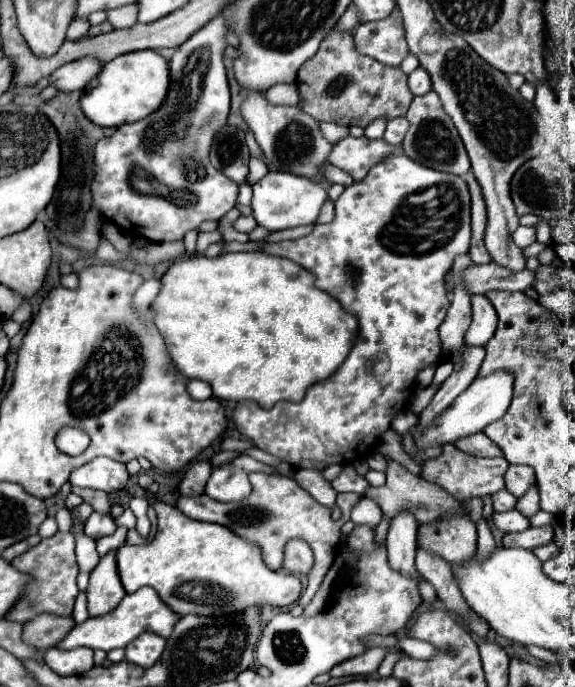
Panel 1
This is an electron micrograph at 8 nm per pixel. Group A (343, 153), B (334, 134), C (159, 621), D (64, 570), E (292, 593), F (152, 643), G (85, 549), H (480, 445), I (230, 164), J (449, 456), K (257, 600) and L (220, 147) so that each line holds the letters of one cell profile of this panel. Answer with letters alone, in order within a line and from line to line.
A
B
C
D
E K
F
G
H
I L
J

